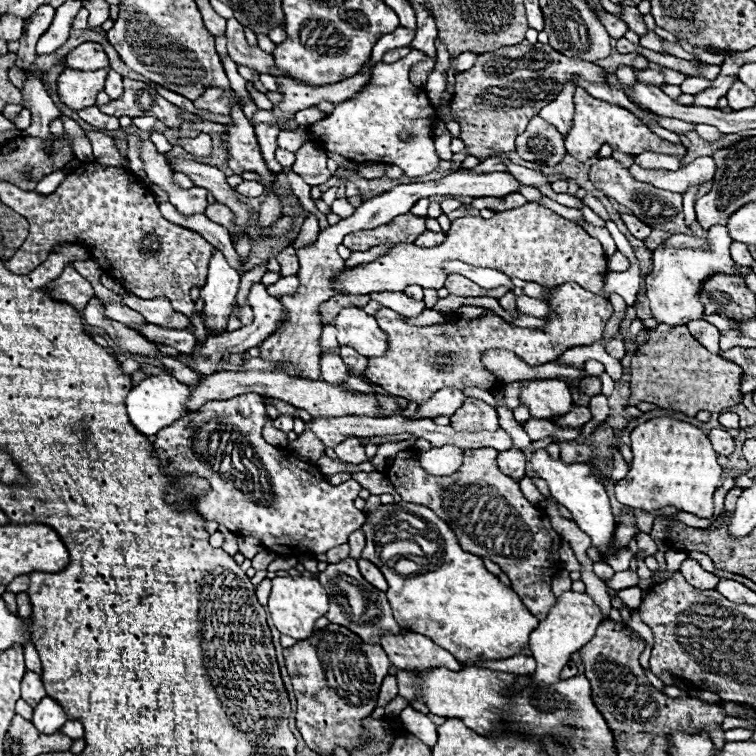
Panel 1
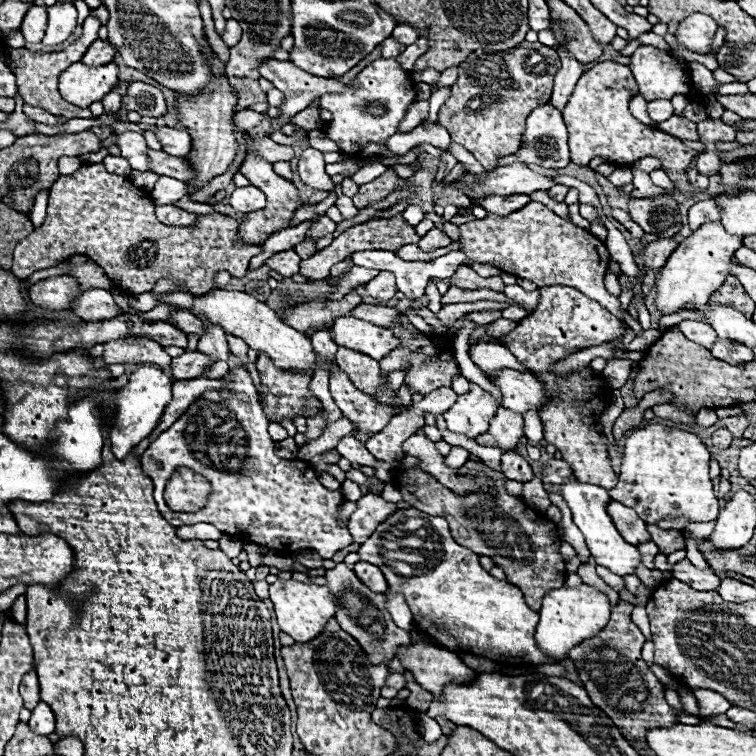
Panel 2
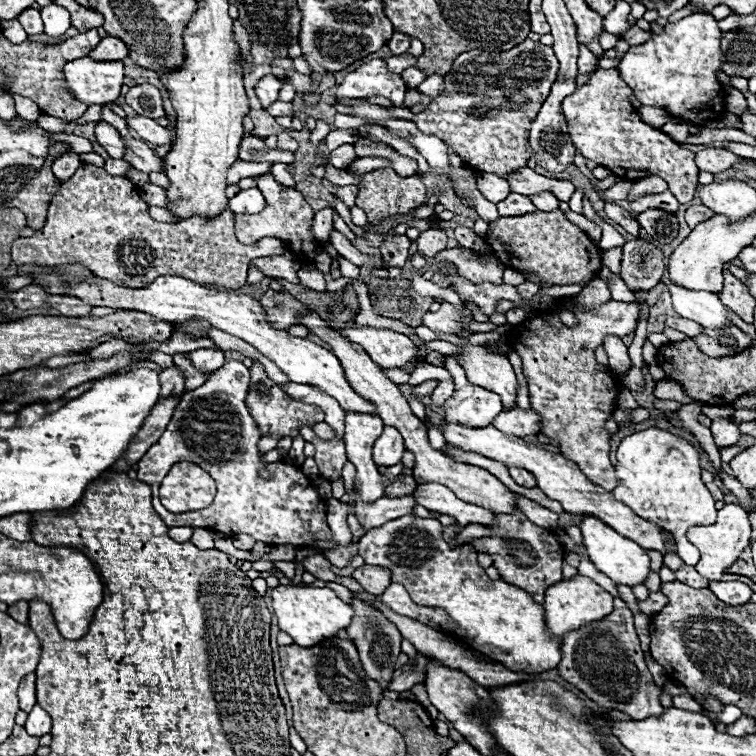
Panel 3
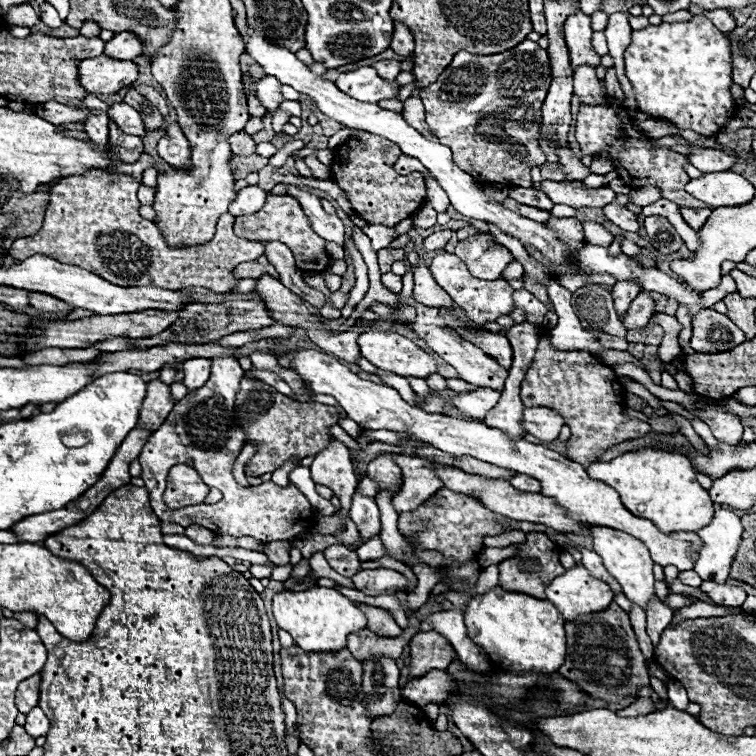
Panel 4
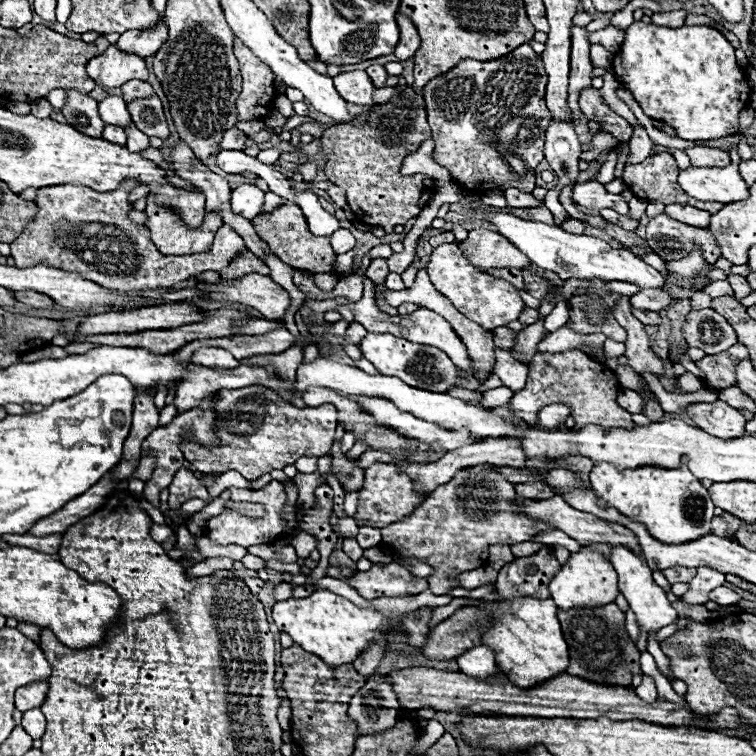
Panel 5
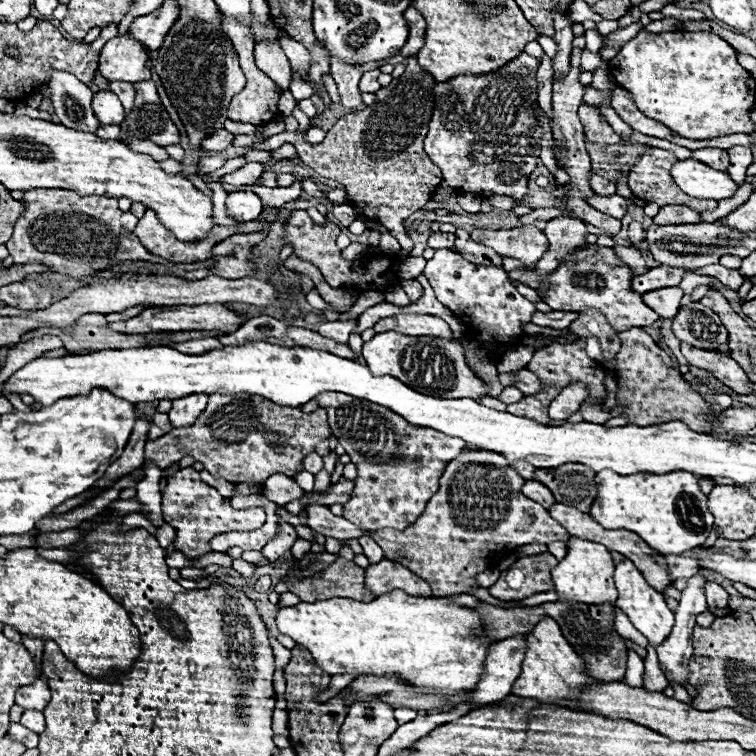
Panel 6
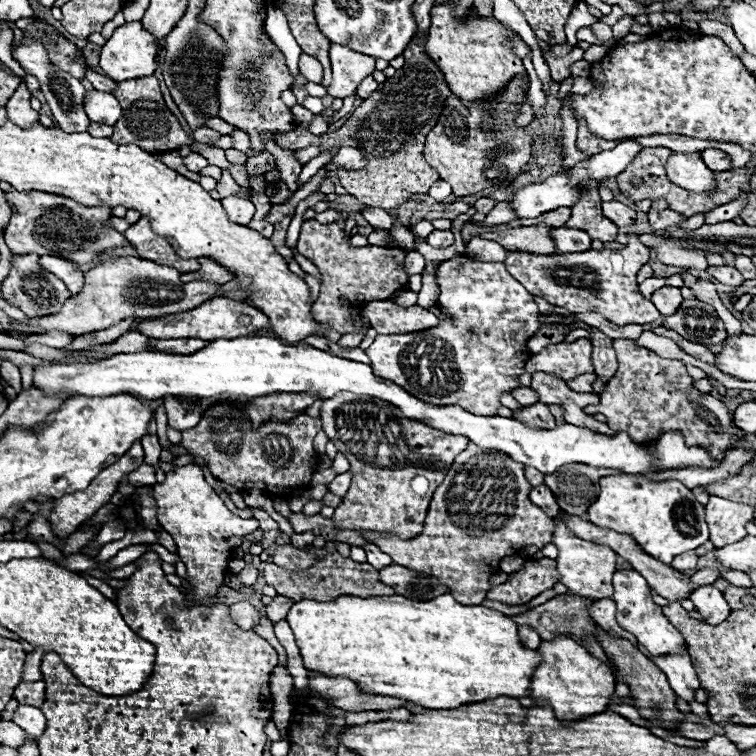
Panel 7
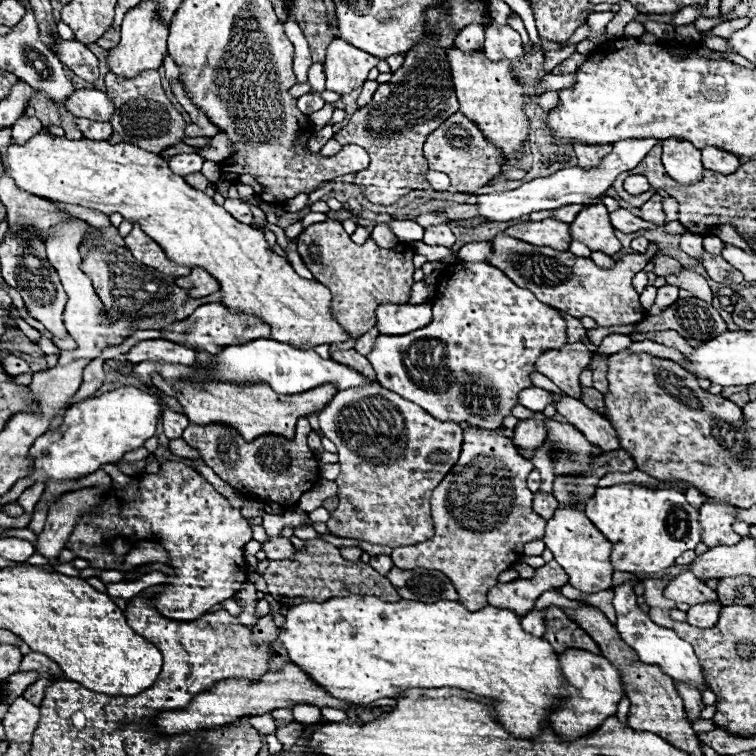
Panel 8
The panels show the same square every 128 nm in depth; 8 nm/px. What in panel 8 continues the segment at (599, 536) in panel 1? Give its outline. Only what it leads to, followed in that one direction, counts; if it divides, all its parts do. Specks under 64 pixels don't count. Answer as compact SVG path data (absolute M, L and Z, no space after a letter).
M624 584L624 586L618 586L614 590L614 608L616 608L616 628L622 636L622 640L632 646L636 650L636 654L640 656L640 660L644 664L656 664L660 666L660 670L668 676L672 676L676 682L686 682L686 684L694 684L694 688L698 688L700 692L702 690L708 690L708 684L704 680L704 672L702 672L702 666L692 650L692 646L688 642L684 642L682 638L676 636L674 630L670 628L664 628L664 626L658 626L654 624L648 614L644 614L636 602L636 594L634 594L634 588L630 584Z

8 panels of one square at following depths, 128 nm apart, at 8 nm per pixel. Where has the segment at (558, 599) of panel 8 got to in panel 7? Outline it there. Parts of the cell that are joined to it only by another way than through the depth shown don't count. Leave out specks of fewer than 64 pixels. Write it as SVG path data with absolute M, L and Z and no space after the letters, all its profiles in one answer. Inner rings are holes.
M487 598L482 602L483 606L492 608L494 610L498 610L507 616L516 616L516 614L522 614L522 612L528 612L528 608L530 606L508 606L506 604L502 604L500 602L488 600ZM594 600L588 608L590 608L590 616L596 624L600 624L604 630L618 634L622 638L628 638L632 644L636 644L636 638L616 624L616 604L612 600Z

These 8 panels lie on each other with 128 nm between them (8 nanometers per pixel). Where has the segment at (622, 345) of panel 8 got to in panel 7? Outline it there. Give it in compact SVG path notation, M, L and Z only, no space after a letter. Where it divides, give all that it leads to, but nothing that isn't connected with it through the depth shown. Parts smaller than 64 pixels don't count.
M652 332L642 334L642 336L636 340L636 344L642 344L642 346L650 348L652 352L656 352L656 354L662 356L662 358L676 358L676 360L682 360L684 364L692 364L692 366L698 366L698 368L704 366L702 370L708 368L708 364L702 364L700 360L696 360L696 358L688 356L686 352L682 352L672 340L662 338L662 336L656 336L656 334L652 334Z

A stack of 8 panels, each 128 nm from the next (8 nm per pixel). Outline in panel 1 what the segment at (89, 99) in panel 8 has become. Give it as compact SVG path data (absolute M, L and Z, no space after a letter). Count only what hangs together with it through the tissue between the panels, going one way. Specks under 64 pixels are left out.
M200 134L196 138L180 138L178 146L194 156L210 156L212 154L212 140L208 134Z

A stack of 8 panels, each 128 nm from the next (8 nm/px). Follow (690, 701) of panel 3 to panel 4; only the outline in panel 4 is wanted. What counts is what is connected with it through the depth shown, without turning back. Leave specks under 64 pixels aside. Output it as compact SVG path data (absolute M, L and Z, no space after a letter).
M668 682L668 700L678 708L684 710L688 706L688 696L686 696L686 688L682 688L682 684L678 682Z

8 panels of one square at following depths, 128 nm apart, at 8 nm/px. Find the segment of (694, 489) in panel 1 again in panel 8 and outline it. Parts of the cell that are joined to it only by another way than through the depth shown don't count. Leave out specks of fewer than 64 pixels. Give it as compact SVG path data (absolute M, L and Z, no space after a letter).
M616 484L610 488L598 488L598 492L584 504L586 516L592 524L614 544L612 546L612 568L632 574L658 574L670 568L674 560L686 552L694 550L700 542L702 528L698 524L698 510L686 502L686 496L678 490L652 490L638 484Z

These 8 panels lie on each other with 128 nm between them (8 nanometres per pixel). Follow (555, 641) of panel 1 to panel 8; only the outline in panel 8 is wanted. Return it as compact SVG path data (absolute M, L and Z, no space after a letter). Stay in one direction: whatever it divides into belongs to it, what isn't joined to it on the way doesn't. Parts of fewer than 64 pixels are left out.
M558 508L554 516L548 520L544 534L546 548L554 554L554 560L566 570L570 576L570 584L586 594L594 594L600 590L608 590L612 586L612 566L610 566L610 550L612 544L598 532L598 528L586 517L584 508Z

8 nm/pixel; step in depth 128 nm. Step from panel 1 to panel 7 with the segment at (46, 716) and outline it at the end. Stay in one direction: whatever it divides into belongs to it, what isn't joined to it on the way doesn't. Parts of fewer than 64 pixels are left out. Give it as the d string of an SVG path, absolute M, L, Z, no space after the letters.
M20 704L16 708L12 722L18 724L30 738L40 738L46 728L46 716L42 714L42 710L26 704Z

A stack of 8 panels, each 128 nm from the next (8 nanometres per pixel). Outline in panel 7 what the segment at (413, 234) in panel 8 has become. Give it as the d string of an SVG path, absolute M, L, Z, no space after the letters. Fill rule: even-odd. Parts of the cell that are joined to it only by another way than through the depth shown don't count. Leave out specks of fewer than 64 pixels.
M366 208L364 212L364 218L368 220L368 224L372 224L374 228L380 228L380 230L388 230L390 226L394 226L394 218L382 210L374 210L374 208ZM420 220L420 222L414 222L410 224L410 232L416 236L416 238L426 238L430 232L432 232L432 224L428 220Z

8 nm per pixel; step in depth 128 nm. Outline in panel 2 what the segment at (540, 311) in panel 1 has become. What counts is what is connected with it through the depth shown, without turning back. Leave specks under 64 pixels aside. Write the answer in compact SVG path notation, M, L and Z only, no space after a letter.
M450 286L450 290L446 294L442 294L442 306L446 304L454 304L454 302L476 302L476 300L496 300L496 302L508 302L508 304L516 304L512 300L508 300L502 292L494 292L494 290L462 290L462 288L454 288Z

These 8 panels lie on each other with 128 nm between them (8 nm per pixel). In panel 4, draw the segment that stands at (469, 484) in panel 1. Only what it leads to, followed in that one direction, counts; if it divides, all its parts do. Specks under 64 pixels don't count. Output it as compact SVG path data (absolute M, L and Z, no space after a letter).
M534 532L528 534L526 542L520 544L520 552L514 558L508 558L504 562L500 562L500 586L508 592L522 592L522 594L530 594L534 598L546 598L544 590L546 586L560 574L564 574L566 570L560 566L558 562L560 556L560 548L550 542L546 538L546 534L542 532Z

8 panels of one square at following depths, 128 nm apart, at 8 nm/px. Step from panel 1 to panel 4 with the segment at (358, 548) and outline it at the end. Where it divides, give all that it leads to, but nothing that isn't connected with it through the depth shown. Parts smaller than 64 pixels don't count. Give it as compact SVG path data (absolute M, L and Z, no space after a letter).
M398 454L394 462L402 468L402 474L404 474L402 490L392 500L392 506L398 514L418 508L436 490L442 488L442 480L438 480L434 466L426 458L410 458L410 456Z

